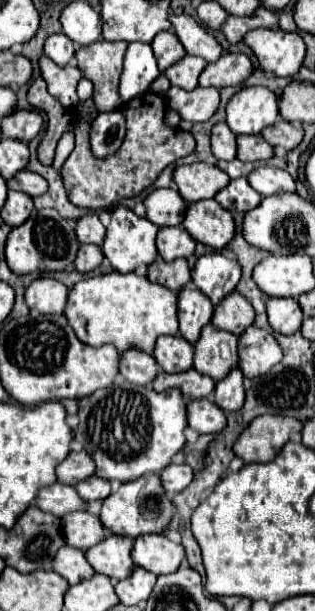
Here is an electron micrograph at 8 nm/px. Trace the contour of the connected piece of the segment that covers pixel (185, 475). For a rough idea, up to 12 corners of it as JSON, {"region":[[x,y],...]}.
{"region":[[173,464],[161,474],[163,488],[179,494],[193,480],[189,464]]}

